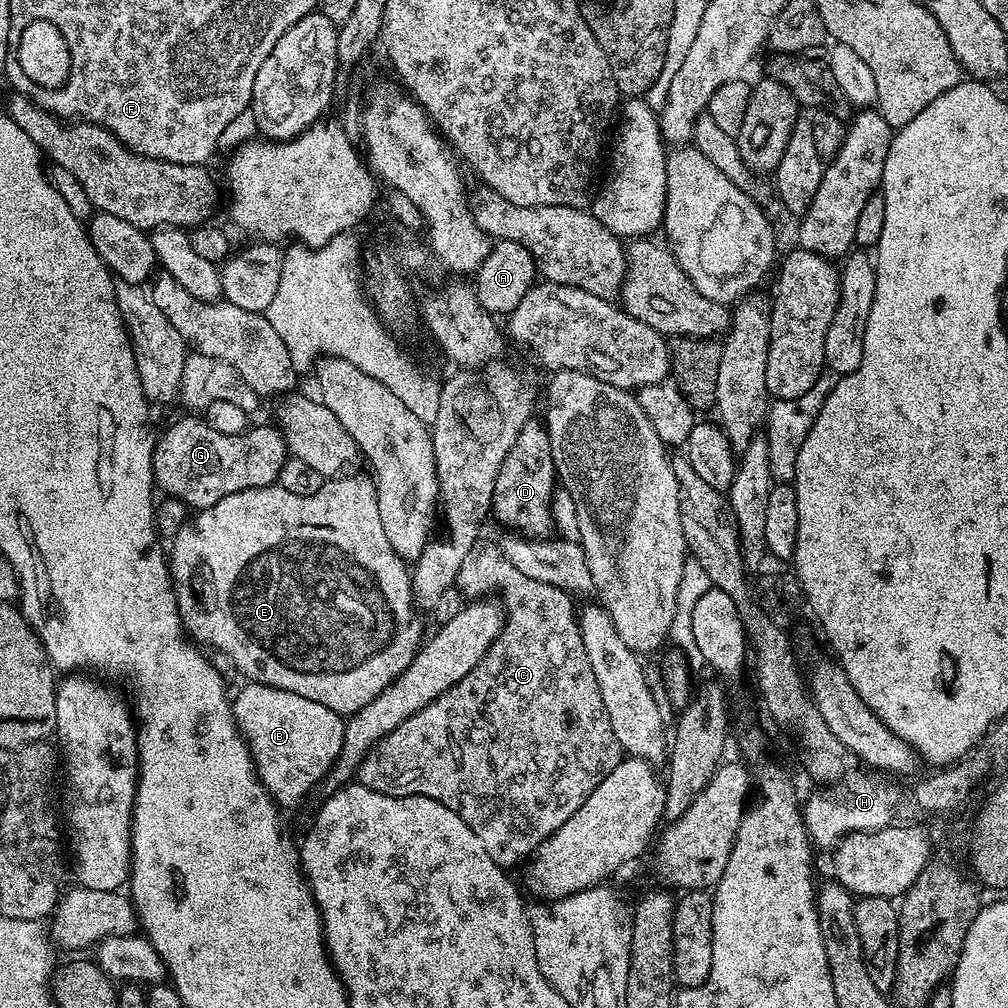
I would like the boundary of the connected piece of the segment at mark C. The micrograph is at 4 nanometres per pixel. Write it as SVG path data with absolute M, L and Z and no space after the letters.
M487 538L476 540L474 546L470 546L469 552L462 558L462 566L458 566L455 587L460 589L461 595L465 598L488 598L493 595L492 591L497 592L495 595L504 610L504 625L500 627L500 633L494 638L490 650L486 650L482 662L478 662L478 666L474 666L474 670L470 670L470 674L466 674L462 682L450 686L450 690L434 698L430 706L422 706L422 710L406 718L368 751L356 767L355 779L371 792L381 792L387 796L425 796L434 798L434 802L442 802L442 806L450 806L450 810L454 810L454 814L458 814L458 818L462 818L462 822L466 822L466 826L470 826L470 830L478 834L486 854L494 858L498 867L508 870L515 860L523 861L531 857L540 843L550 838L550 834L554 834L554 830L558 830L558 826L562 826L562 822L566 822L566 818L570 818L570 814L574 814L574 810L578 810L578 806L582 806L582 802L586 802L586 798L594 794L594 786L598 786L598 782L602 782L602 778L610 774L614 766L620 764L622 749L618 738L614 738L614 730L610 730L610 718L606 718L606 706L602 706L598 678L594 678L594 670L590 670L590 662L584 653L578 612L575 607L572 609L573 597L569 593L546 582L526 578L526 574L518 571L504 557L499 543L492 541L491 544Z

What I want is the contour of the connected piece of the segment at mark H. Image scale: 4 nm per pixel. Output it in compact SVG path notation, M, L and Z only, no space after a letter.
M864 770L849 772L843 779L831 786L821 787L809 800L803 801L804 825L809 841L817 849L835 849L843 836L849 836L852 832L877 832L895 821L892 819L895 818L896 811L904 804L903 794L891 784L891 779L862 771Z

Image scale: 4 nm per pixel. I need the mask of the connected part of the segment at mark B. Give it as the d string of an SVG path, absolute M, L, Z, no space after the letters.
M251 682L243 686L232 700L232 713L248 743L264 791L272 795L281 809L287 810L302 803L312 787L327 777L342 750L345 717L322 706L322 702L310 702L310 698L290 690Z

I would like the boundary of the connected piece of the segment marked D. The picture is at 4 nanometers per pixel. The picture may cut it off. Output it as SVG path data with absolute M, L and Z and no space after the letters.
M530 418L522 426L514 446L510 446L510 454L506 454L506 462L502 462L502 470L498 470L498 478L494 482L492 495L491 515L496 515L500 524L505 524L505 529L529 538L544 538L549 535L552 528L552 512L548 507L552 504L552 484L557 483L556 467L552 461L552 451L548 448L548 429L539 419Z

